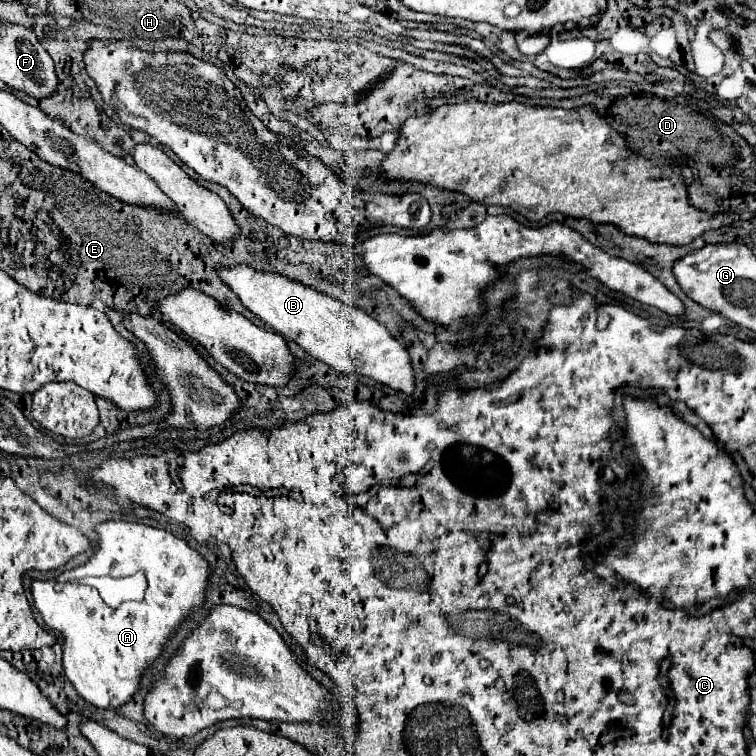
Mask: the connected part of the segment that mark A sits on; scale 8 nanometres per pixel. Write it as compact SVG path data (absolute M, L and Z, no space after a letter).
M108 520L96 526L96 534L98 534L98 546L96 552L92 554L92 558L84 564L68 571L62 572L54 580L32 580L30 584L30 592L32 592L32 600L36 610L42 614L44 624L54 630L56 634L62 636L62 666L64 666L64 674L66 678L72 682L72 686L76 688L76 692L90 704L94 704L96 708L108 708L114 710L118 706L122 706L124 702L128 702L132 698L132 694L136 692L138 680L144 672L144 668L148 668L154 658L160 656L166 638L172 636L172 632L176 630L176 626L190 614L190 610L194 606L202 606L204 604L204 592L208 586L208 562L196 552L192 550L182 538L166 532L164 528L152 528L152 526L144 526L138 522L124 522L124 520Z

